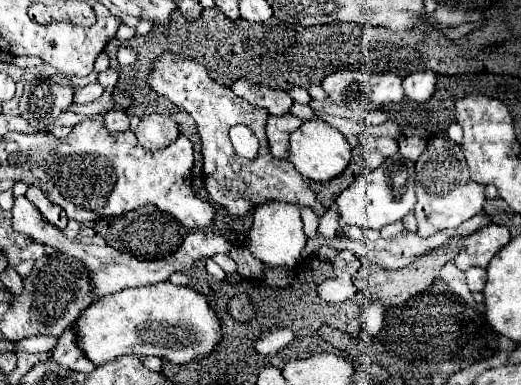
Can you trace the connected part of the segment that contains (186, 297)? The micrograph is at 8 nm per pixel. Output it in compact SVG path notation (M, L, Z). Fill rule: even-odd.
M162 281L154 285L122 289L118 293L110 293L102 299L96 299L74 321L74 335L76 335L76 345L94 365L102 365L114 357L130 353L138 357L156 355L172 363L190 363L196 357L208 355L216 347L220 339L220 323L200 293L196 293L190 287L176 287L168 281Z

